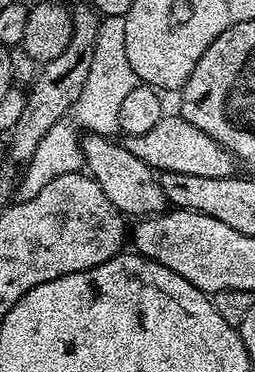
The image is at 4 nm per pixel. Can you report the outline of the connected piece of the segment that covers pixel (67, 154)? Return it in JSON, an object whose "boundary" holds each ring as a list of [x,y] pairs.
{"boundary":[[[124,16],[101,17],[98,36],[94,40],[94,57],[92,57],[90,73],[86,75],[86,84],[82,87],[82,93],[79,94],[78,100],[72,106],[70,117],[60,118],[58,124],[54,124],[54,128],[50,128],[50,132],[46,132],[46,136],[42,136],[42,140],[38,140],[38,148],[34,148],[34,156],[30,156],[27,166],[23,167],[20,176],[19,201],[25,202],[34,196],[38,196],[38,192],[42,192],[42,188],[46,188],[46,184],[50,184],[50,180],[54,180],[58,176],[66,176],[67,174],[83,171],[85,169],[84,154],[80,150],[82,134],[81,131],[76,131],[76,126],[85,126],[83,129],[89,134],[119,135],[121,129],[118,124],[118,115],[122,112],[122,104],[126,101],[126,95],[137,84],[138,79],[134,68],[130,68],[130,59],[126,57],[126,20]]]}

